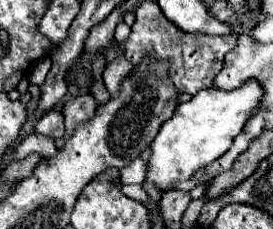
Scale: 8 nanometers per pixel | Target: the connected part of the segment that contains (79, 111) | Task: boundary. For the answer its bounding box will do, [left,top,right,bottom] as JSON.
[56,94,98,148]

